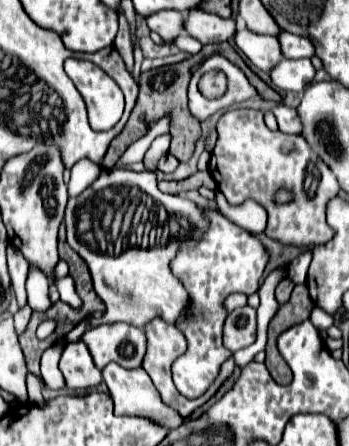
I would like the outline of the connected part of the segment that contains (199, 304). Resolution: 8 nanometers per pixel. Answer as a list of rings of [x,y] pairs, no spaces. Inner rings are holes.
[[[210,212],[208,234],[194,248],[180,250],[174,258],[172,272],[180,278],[192,298],[192,306],[186,318],[182,320],[182,324],[178,324],[188,340],[188,352],[180,358],[182,368],[198,368],[198,396],[202,396],[214,382],[220,364],[232,356],[222,344],[222,324],[226,318],[226,310],[222,308],[224,298],[232,292],[254,294],[264,280],[264,270],[268,262],[270,254],[260,238],[232,224],[220,212]]]

